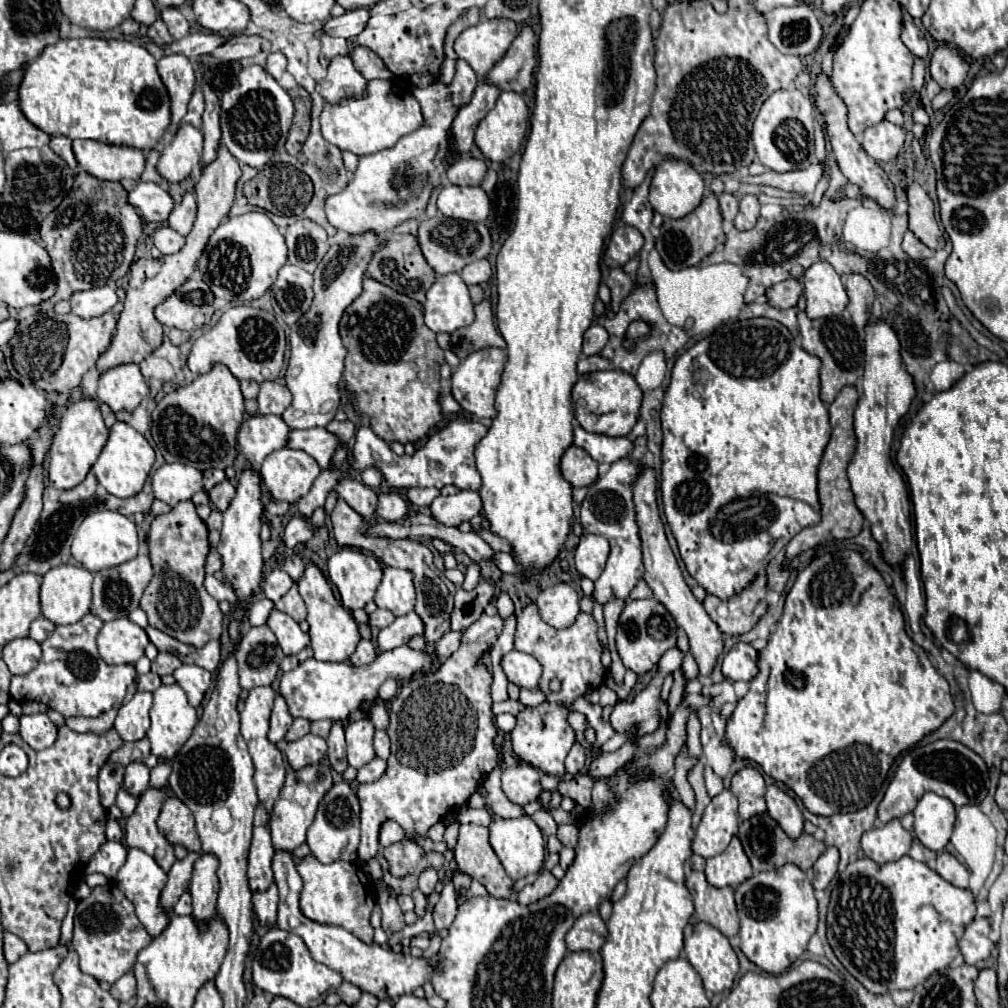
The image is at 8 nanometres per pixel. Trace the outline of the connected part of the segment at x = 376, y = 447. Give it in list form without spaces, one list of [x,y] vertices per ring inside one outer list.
[[[458,416],[448,422],[444,428],[428,436],[426,444],[416,448],[412,456],[396,456],[388,442],[378,438],[368,426],[360,426],[356,432],[356,444],[352,448],[352,466],[358,470],[366,470],[368,466],[378,466],[380,472],[386,476],[388,484],[394,488],[444,488],[448,484],[458,486],[460,490],[480,490],[480,476],[474,466],[474,446],[482,440],[488,426],[472,420],[468,416]]]

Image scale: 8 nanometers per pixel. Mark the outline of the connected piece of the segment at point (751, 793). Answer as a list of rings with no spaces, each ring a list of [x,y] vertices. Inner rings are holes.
[[[748,766],[742,768],[740,772],[734,774],[732,778],[732,792],[736,794],[740,808],[738,808],[738,816],[744,822],[746,818],[752,818],[754,814],[764,814],[766,812],[766,802],[764,802],[764,794],[766,794],[766,784],[762,774]]]

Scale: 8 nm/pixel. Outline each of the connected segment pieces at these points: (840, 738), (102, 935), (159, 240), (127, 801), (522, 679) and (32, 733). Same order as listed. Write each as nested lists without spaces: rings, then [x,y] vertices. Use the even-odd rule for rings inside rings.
[[[846,550],[836,556],[820,556],[814,558],[796,578],[792,590],[786,596],[784,614],[776,624],[776,630],[770,634],[768,646],[760,652],[758,658],[758,674],[756,680],[764,678],[764,682],[750,682],[750,690],[744,698],[738,700],[734,714],[726,726],[726,744],[732,748],[734,758],[756,762],[770,778],[782,782],[786,788],[794,790],[794,794],[804,802],[804,806],[816,816],[830,816],[830,814],[846,814],[850,810],[862,810],[868,806],[878,790],[882,788],[890,766],[898,758],[900,752],[918,744],[924,736],[938,730],[954,712],[954,702],[950,696],[950,686],[944,676],[932,666],[928,654],[916,646],[904,630],[904,618],[898,608],[894,594],[890,594],[888,586],[884,584],[880,572],[870,568],[858,552]]]
[[[108,882],[106,886],[96,886],[86,900],[78,902],[72,948],[80,956],[80,970],[84,974],[114,984],[122,974],[132,970],[136,954],[142,948],[146,948],[150,940],[152,938],[138,920],[134,906],[126,900],[116,882]]]
[[[164,224],[154,232],[154,246],[162,254],[174,254],[184,246],[184,236],[178,234],[176,230],[170,230],[170,226]]]
[[[122,784],[120,792],[118,792],[118,798],[116,798],[116,806],[122,810],[122,818],[128,818],[136,810],[136,806],[138,806],[138,796],[130,794],[126,790],[126,786]]]
[[[512,650],[504,656],[502,668],[508,680],[518,688],[538,690],[538,682],[542,678],[542,666],[534,656],[522,654],[520,650]]]
[[[46,714],[22,716],[20,718],[20,736],[30,748],[44,750],[56,742],[58,728]]]

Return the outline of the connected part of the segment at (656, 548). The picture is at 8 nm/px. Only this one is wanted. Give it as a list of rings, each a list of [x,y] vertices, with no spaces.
[[[640,462],[640,474],[634,482],[634,504],[636,504],[636,522],[638,522],[638,534],[642,542],[642,560],[644,560],[644,580],[650,586],[654,598],[658,598],[666,610],[674,616],[676,624],[684,628],[684,632],[690,638],[690,654],[698,662],[700,674],[708,676],[716,664],[718,654],[722,652],[722,632],[718,626],[712,622],[712,618],[706,614],[704,606],[694,598],[690,586],[684,582],[678,560],[666,540],[664,526],[658,514],[658,504],[656,504],[656,476],[654,468],[650,468],[646,462]]]

